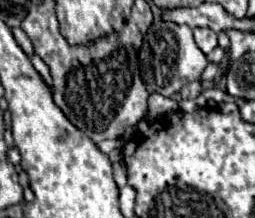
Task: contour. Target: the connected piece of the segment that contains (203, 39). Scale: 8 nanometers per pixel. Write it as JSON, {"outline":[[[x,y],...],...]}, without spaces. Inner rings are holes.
{"outline":[[[194,29],[194,39],[196,39],[196,45],[204,51],[204,53],[210,53],[218,43],[216,43],[216,33],[212,29]]]}

